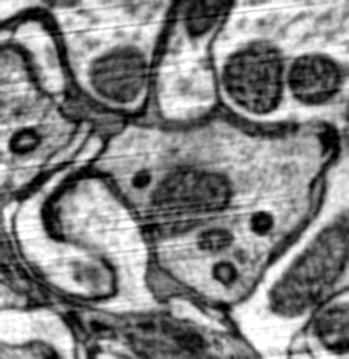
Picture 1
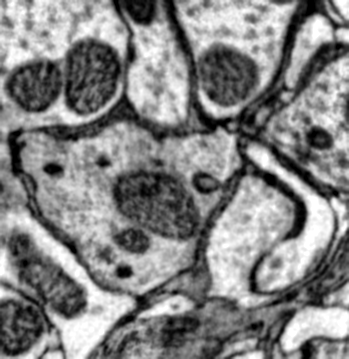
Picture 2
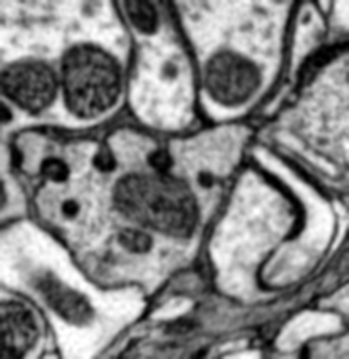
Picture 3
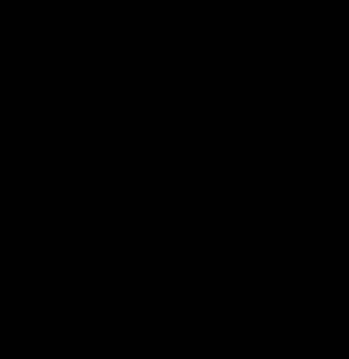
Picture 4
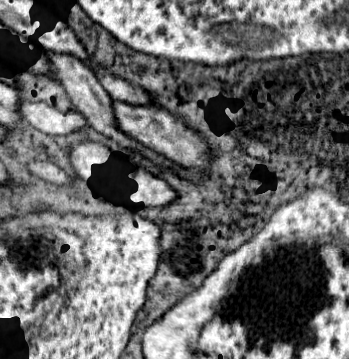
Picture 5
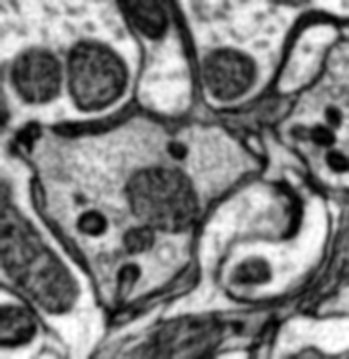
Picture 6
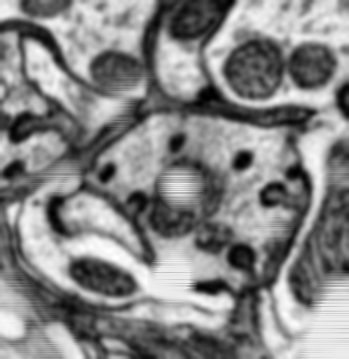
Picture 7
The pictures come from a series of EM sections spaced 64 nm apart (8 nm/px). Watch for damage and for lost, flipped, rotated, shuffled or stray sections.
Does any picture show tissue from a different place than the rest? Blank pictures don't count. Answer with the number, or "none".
5

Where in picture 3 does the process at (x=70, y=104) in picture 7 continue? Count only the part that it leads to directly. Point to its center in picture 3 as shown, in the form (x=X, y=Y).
(x=309, y=23)

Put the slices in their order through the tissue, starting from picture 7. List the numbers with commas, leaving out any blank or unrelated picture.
7, 6, 1, 2, 3

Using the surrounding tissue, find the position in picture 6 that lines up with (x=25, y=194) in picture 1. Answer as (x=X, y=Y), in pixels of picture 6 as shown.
(x=319, y=192)

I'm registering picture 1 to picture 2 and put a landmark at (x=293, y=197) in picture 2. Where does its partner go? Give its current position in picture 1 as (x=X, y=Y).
(x=53, y=199)

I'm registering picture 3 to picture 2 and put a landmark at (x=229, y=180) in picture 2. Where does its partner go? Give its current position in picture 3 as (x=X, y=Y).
(x=232, y=177)

